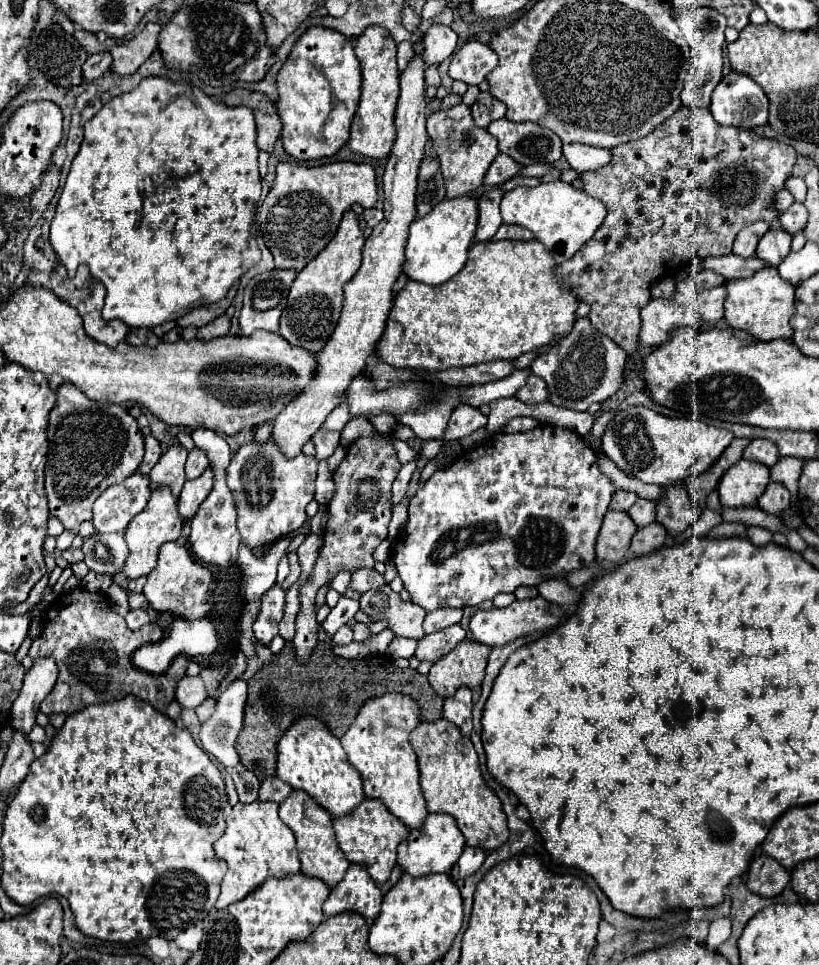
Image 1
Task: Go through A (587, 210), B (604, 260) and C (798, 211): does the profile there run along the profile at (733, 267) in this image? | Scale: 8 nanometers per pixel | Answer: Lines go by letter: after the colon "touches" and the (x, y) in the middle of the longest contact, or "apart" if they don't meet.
A: apart
B: touches (717, 256)
C: apart

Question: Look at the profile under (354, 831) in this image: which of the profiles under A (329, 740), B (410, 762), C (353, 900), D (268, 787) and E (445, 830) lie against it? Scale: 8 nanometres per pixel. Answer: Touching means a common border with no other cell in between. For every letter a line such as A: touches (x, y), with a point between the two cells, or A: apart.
A: touches (351, 811)
B: touches (388, 810)
C: touches (366, 871)
D: apart
E: touches (398, 845)

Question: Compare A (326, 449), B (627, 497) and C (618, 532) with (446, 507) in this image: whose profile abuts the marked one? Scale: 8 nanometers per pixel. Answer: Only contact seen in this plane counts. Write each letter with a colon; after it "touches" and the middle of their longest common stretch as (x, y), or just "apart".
A: apart
B: touches (610, 499)
C: touches (598, 534)

